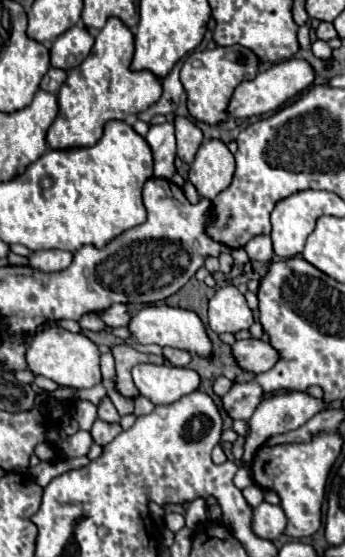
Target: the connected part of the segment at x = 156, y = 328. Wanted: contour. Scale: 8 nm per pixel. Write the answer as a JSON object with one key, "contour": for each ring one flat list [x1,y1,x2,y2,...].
{"contour":[[162,304,162,306,144,306,142,310,132,314,132,320,130,320,128,328,140,344,158,344,162,348,170,346,170,348,186,350,192,356,200,356,200,358,212,358,212,352,214,352,212,340,204,332,204,326,202,326,198,314,192,312,192,310,172,308,172,306,166,306,166,304]]}

